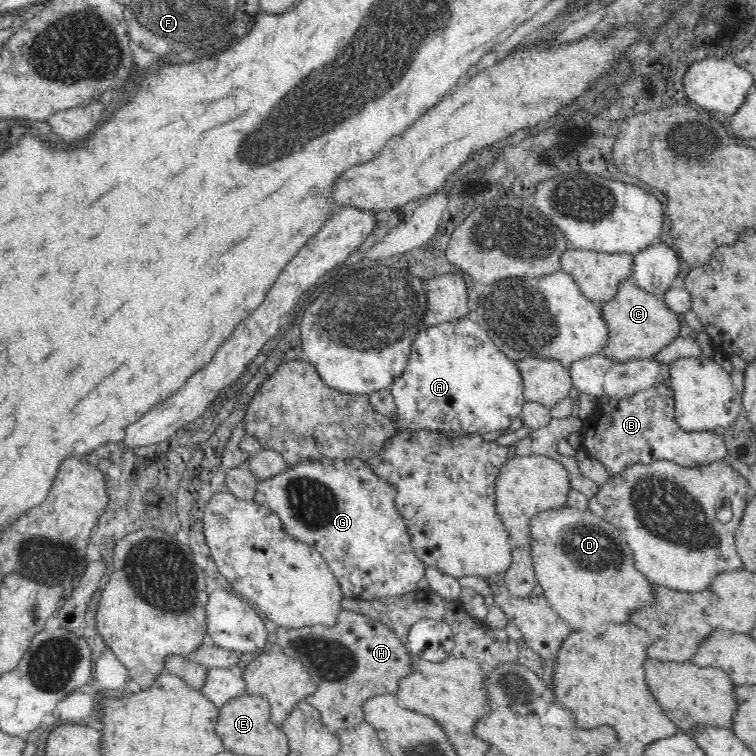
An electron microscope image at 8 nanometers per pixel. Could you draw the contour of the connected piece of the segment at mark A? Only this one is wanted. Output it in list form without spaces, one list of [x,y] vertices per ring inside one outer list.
[[[468,317],[422,328],[411,345],[402,377],[389,389],[396,403],[396,414],[390,421],[400,431],[453,430],[484,434],[508,429],[512,420],[520,417],[522,406],[526,402],[523,397],[523,379],[515,361],[508,359],[489,338],[487,331]]]

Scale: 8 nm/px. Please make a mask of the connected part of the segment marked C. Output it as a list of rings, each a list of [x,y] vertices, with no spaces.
[[[632,280],[618,284],[618,292],[610,301],[600,305],[601,314],[608,324],[609,336],[602,355],[615,361],[652,359],[662,348],[672,344],[680,333],[678,314],[669,307],[664,296],[642,290]]]

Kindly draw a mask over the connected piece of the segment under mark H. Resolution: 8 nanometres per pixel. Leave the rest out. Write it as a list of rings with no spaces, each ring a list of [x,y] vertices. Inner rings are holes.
[[[342,609],[338,614],[338,622],[334,626],[310,625],[288,630],[278,628],[278,644],[290,658],[299,660],[310,677],[317,685],[314,694],[305,700],[317,708],[322,716],[321,722],[334,734],[340,729],[351,730],[363,717],[362,704],[372,696],[382,694],[394,695],[398,690],[398,682],[404,676],[410,675],[414,670],[410,650],[402,643],[392,629],[386,628],[382,621],[363,614],[357,610]]]

